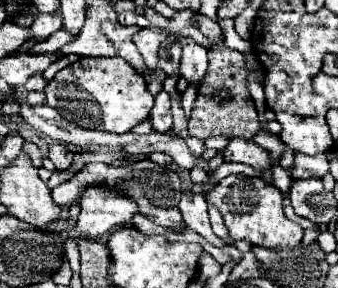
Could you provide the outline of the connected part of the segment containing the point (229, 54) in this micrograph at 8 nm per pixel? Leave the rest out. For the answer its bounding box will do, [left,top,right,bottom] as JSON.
[188,45,260,139]

